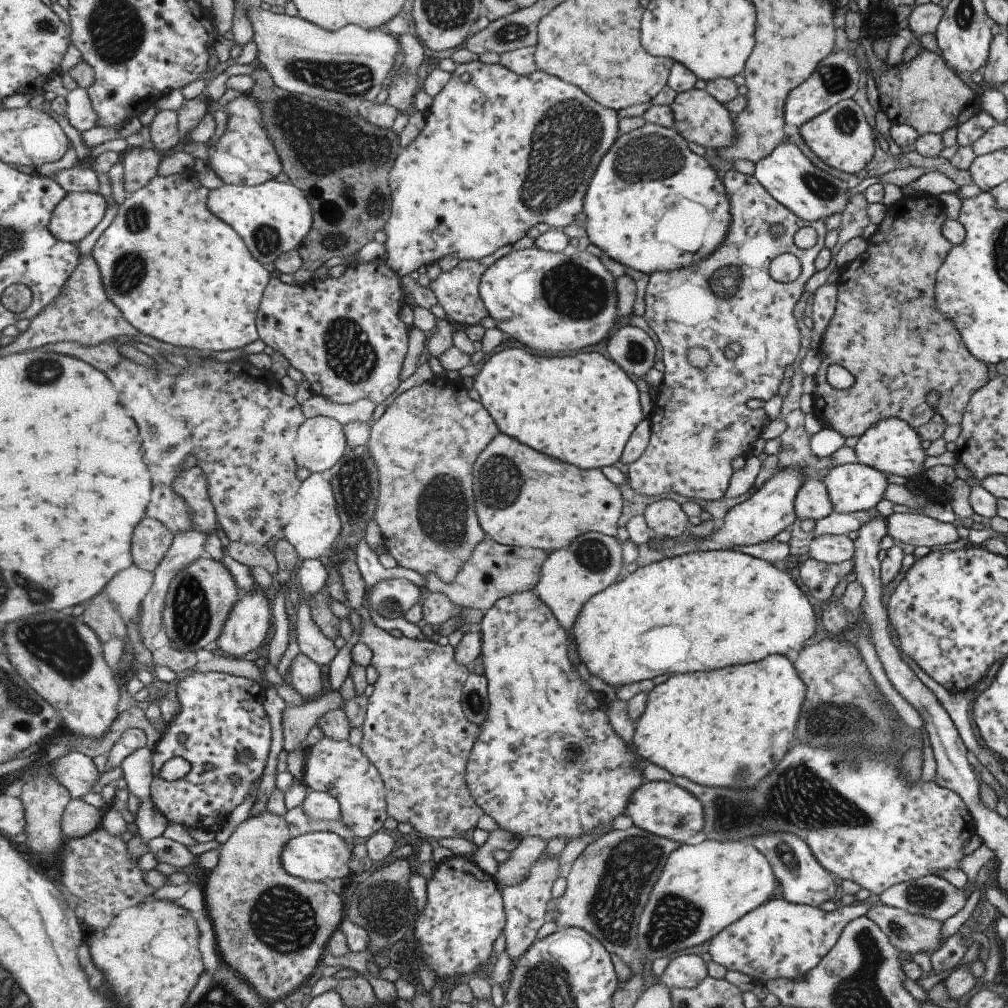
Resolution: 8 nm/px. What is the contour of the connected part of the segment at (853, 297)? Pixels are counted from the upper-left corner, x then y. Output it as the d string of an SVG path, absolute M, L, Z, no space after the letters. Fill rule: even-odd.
M921 194L919 197L900 197L896 204L889 206L882 221L877 225L875 232L867 236L867 250L857 260L846 264L843 271L836 278L837 307L834 315L829 319L825 332L822 334L820 345L817 348L820 366L814 373L815 391L811 396L813 401L812 412L819 420L822 428L839 431L844 438L849 436L861 436L867 428L883 419L899 419L906 422L913 430L927 424L933 414L933 410L925 403L925 394L929 390L935 390L939 394L935 412L943 418L943 425L959 425L964 406L969 397L978 391L987 381L987 369L985 363L973 358L963 346L959 333L955 330L953 323L948 321L938 310L934 301L934 282L937 269L942 265L946 254L952 244L941 234L940 226L947 218L939 202L933 196ZM829 364L842 366L853 376L853 384L846 389L835 389L825 381L825 370Z

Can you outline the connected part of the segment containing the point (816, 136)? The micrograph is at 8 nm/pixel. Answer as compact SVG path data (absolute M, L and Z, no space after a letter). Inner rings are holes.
M853 99L839 101L821 114L810 118L798 128L798 133L807 148L818 159L831 168L849 174L861 170L873 156L873 148L875 148L873 134L867 125L863 111Z

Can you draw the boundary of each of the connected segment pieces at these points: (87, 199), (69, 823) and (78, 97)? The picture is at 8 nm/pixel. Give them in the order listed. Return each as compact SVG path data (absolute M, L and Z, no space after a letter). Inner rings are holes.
M99 192L67 193L50 222L51 232L58 238L73 244L87 238L103 220L107 200Z
M73 799L62 818L62 829L66 840L81 838L98 829L104 810L89 804L85 799Z
M85 87L69 92L66 99L68 100L68 120L77 131L84 133L100 124L100 116L94 109Z

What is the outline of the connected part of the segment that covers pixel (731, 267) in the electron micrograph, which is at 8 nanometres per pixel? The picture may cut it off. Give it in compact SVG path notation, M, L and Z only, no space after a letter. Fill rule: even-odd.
M729 169L720 182L724 186L730 210L730 225L722 245L707 258L699 258L689 267L669 273L650 274L644 291L642 317L661 344L664 372L657 387L657 395L652 401L653 409L648 415L649 440L640 456L627 468L626 480L635 494L659 496L675 492L689 501L719 500L733 474L731 460L739 456L744 459L751 456L753 443L759 438L761 428L769 422L763 403L777 394L785 368L795 362L799 352L799 331L791 311L804 291L805 283L816 272L815 257L823 248L826 233L823 221L801 220L788 208L781 206L755 180L754 175ZM771 224L781 225L785 230L783 236L771 238ZM801 226L811 226L816 232L816 242L811 248L799 249L793 245L793 234ZM781 253L792 254L800 264L800 274L788 283L775 282L768 275L771 259ZM730 342L737 342L741 346L741 353L734 360L723 357L723 349ZM693 346L702 346L711 355L711 361L703 371L691 367L686 361L685 353Z

